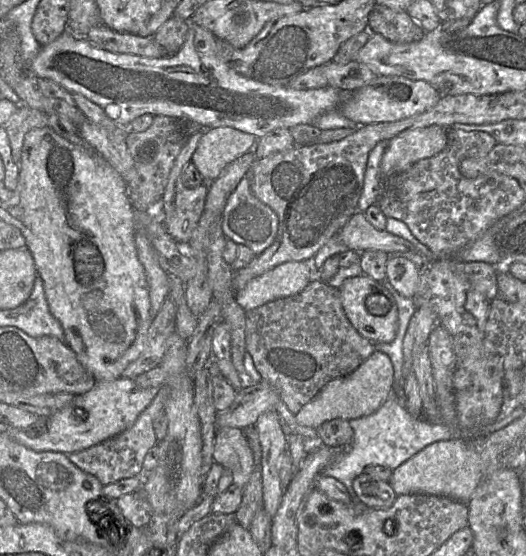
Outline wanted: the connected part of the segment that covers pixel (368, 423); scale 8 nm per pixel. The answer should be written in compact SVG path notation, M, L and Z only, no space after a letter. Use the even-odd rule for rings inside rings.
M400 397L402 410L396 402L389 400L374 414L351 420L353 430L352 446L346 456L337 464L332 465L322 472L322 476L338 479L342 482L353 499L357 499L353 492L353 480L361 474L365 468L371 465L380 465L395 470L401 464L413 457L426 446L439 439L451 438L452 430L456 425L447 425L440 422L431 422L425 418L417 418L411 415L404 405L403 397Z

